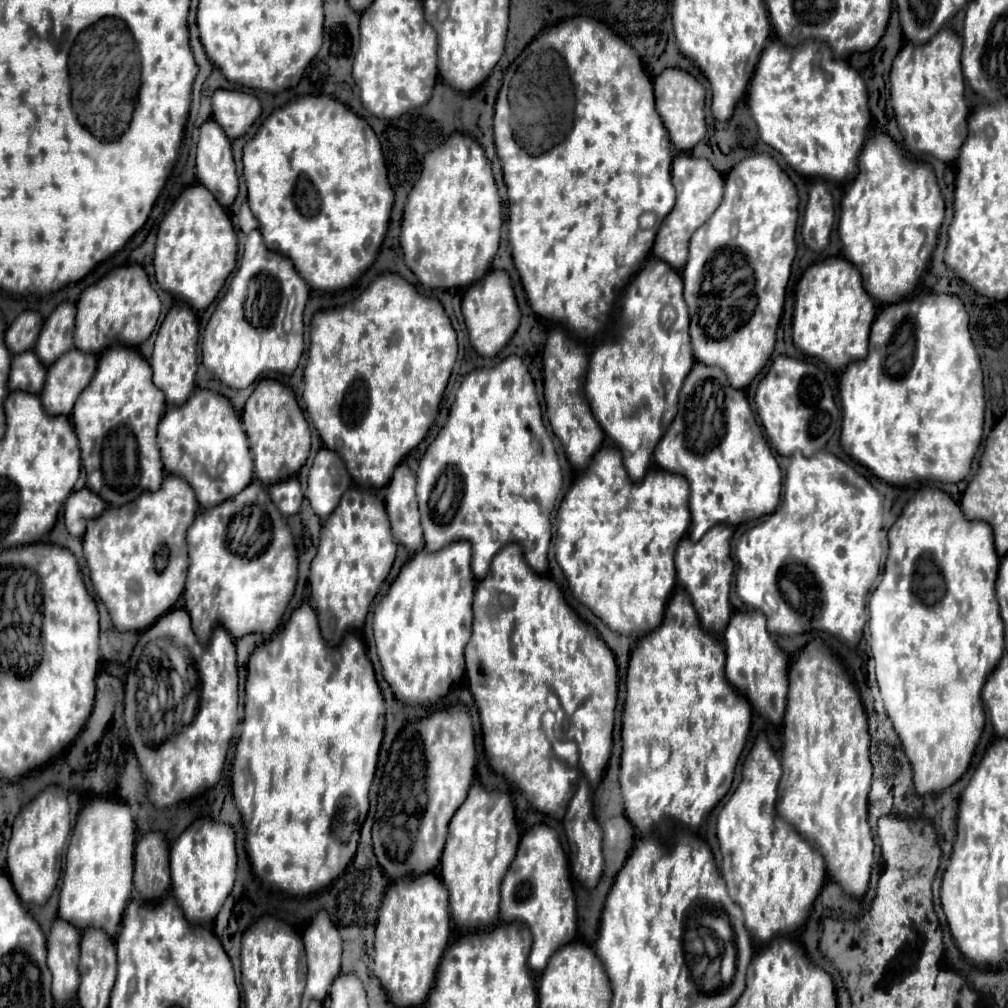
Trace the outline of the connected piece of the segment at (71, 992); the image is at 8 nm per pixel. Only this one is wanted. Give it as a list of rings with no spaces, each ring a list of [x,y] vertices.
[[[57,918],[47,936],[47,966],[53,972],[53,998],[57,1004],[75,1000],[79,988],[79,942],[81,932]]]

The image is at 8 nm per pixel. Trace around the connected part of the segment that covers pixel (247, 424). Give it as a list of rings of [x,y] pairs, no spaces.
[[[261,380],[243,408],[241,422],[249,438],[249,448],[255,462],[255,476],[265,486],[273,486],[281,480],[297,476],[311,452],[311,432],[295,400],[295,394],[289,388],[275,380]]]

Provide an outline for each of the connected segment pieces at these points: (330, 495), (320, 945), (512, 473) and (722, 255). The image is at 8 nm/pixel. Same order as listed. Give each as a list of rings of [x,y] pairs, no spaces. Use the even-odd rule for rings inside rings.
[[[321,448],[309,472],[307,498],[313,512],[325,520],[333,512],[333,508],[337,508],[343,492],[351,484],[351,476],[345,470],[341,458],[335,452]]]
[[[319,912],[305,930],[303,944],[309,966],[305,1000],[323,1002],[341,972],[341,938],[325,912]]]
[[[509,356],[509,358],[505,358],[503,362],[499,362],[497,366],[489,368],[489,370],[473,370],[471,374],[465,376],[465,380],[461,382],[461,386],[457,390],[457,396],[455,396],[455,402],[451,406],[447,424],[439,430],[437,438],[431,442],[431,446],[427,448],[425,456],[419,462],[419,470],[417,470],[417,502],[419,502],[419,512],[421,512],[421,524],[423,524],[423,530],[425,530],[425,550],[427,552],[437,552],[437,550],[445,548],[451,542],[459,542],[459,540],[469,542],[471,548],[473,548],[473,562],[471,562],[473,574],[475,574],[477,580],[483,580],[485,572],[489,572],[489,564],[491,564],[493,556],[505,544],[515,542],[515,544],[521,544],[523,552],[527,554],[527,564],[535,572],[541,572],[541,576],[543,576],[543,574],[547,574],[547,550],[549,550],[549,542],[551,542],[551,510],[555,508],[555,500],[557,500],[557,496],[561,492],[561,482],[563,482],[563,476],[561,476],[557,452],[555,452],[553,440],[547,434],[547,428],[543,424],[535,384],[533,384],[533,378],[531,378],[527,366],[523,364],[523,360],[519,356]]]
[[[755,154],[741,160],[725,176],[725,196],[713,216],[691,236],[689,260],[683,268],[685,302],[691,316],[691,344],[695,360],[705,366],[717,366],[729,376],[733,388],[747,388],[763,370],[775,348],[775,332],[781,320],[785,288],[791,276],[791,264],[797,254],[797,190],[789,176],[767,154]]]

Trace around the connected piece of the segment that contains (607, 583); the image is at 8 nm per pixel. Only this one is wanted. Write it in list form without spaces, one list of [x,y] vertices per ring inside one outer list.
[[[603,446],[589,468],[569,488],[557,512],[555,556],[573,596],[587,606],[615,634],[643,636],[653,632],[663,620],[665,604],[675,590],[673,554],[689,528],[689,484],[683,476],[651,468],[639,482],[631,482],[617,448]]]

